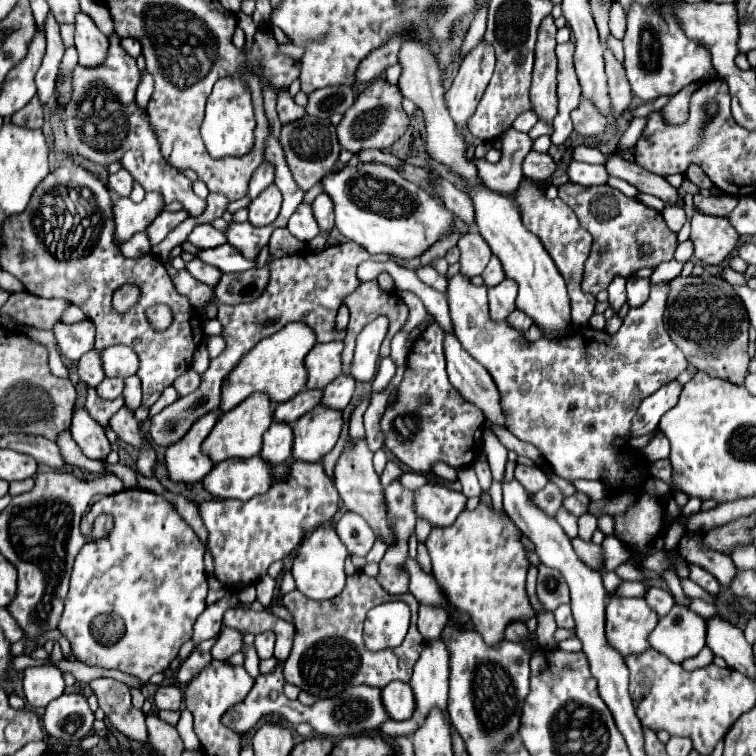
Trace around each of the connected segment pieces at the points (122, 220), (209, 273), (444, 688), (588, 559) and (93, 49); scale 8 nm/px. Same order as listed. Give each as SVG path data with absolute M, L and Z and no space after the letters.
M145 194L143 202L135 204L129 198L115 200L115 244L123 244L133 234L143 232L157 214L163 212L163 200L159 194Z
M193 258L191 262L187 262L187 272L189 272L193 278L197 278L199 282L209 284L209 286L217 284L219 278L221 278L221 272L219 272L217 268L211 268L209 264L201 262L199 258Z
M441 640L427 642L419 662L413 668L413 678L409 682L415 696L415 716L425 720L425 716L437 708L447 714L447 694L449 694L449 652Z
M573 538L573 548L577 552L577 556L593 570L597 572L603 572L605 566L603 566L603 546L601 544L593 544L593 542L585 542L581 538Z
M83 12L77 14L75 22L75 48L79 52L79 64L83 68L95 68L107 58L109 38Z

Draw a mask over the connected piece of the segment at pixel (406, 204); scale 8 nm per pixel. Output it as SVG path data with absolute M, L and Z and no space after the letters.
M359 162L357 166L343 166L341 170L329 172L321 180L323 192L331 198L333 210L335 210L335 228L347 238L363 248L367 248L371 254L385 252L399 260L409 260L413 256L419 256L423 250L427 250L433 242L437 242L441 236L449 234L451 230L459 228L461 234L471 232L473 228L467 228L461 224L455 214L441 208L425 190L421 190L417 184L405 180L397 170L381 164L381 162Z

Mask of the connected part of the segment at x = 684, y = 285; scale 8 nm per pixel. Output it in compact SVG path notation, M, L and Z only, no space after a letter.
M701 276L673 278L669 282L665 328L691 366L707 372L711 378L729 380L737 386L743 384L743 376L749 366L749 318L731 284L717 276L711 276L711 282L705 282Z

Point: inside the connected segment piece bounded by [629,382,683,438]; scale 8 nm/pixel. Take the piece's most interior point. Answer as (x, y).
(653, 407)

